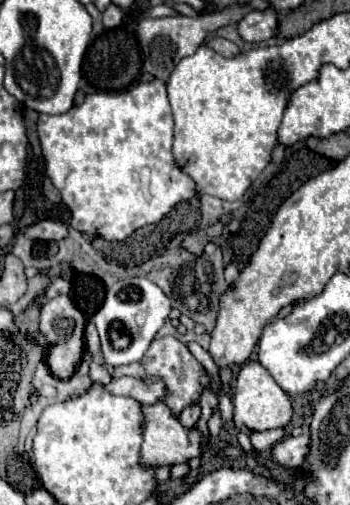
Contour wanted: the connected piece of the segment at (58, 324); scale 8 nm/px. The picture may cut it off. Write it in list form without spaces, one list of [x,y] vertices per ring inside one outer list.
[[[57,296],[41,306],[39,328],[41,328],[41,332],[45,332],[45,336],[49,336],[49,340],[53,340],[53,348],[49,348],[49,352],[45,356],[51,372],[61,380],[69,378],[75,372],[75,368],[83,356],[83,336],[85,336],[83,314],[73,306],[69,296]]]

